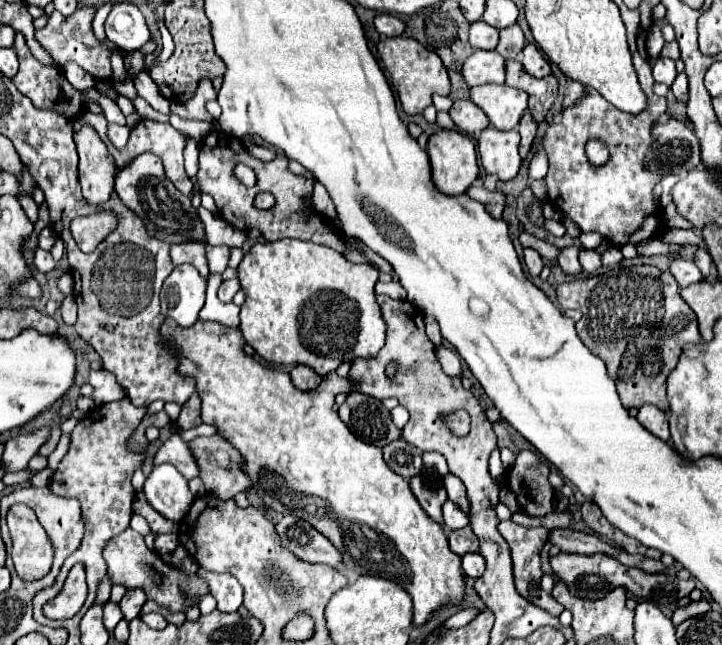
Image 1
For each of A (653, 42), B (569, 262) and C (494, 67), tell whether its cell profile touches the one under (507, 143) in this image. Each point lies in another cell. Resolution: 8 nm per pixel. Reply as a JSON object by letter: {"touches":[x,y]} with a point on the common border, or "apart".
{"A":"apart","B":"apart","C":"apart"}

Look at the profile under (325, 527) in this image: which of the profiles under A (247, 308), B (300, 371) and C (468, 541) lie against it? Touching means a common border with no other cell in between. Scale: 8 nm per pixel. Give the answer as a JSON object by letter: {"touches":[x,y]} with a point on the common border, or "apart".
{"A":{"touches":[241,333]},"B":{"touches":[301,388]},"C":{"touches":[450,547]}}

